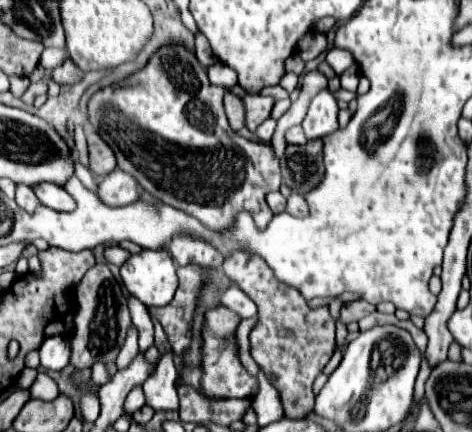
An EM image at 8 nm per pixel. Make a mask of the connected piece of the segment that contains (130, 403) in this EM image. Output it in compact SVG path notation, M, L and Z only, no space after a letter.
M134 387L128 397L126 397L126 403L124 403L124 409L132 415L136 409L140 409L144 405L144 393L140 387Z

